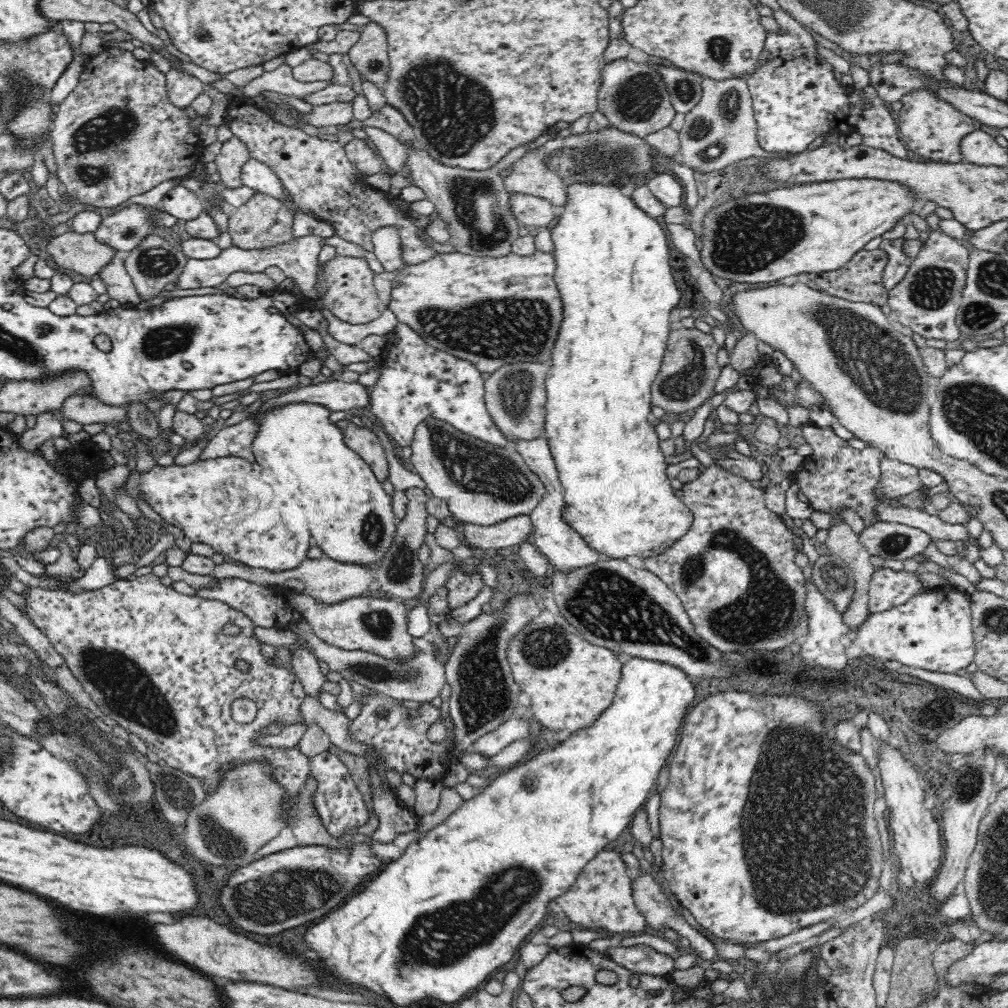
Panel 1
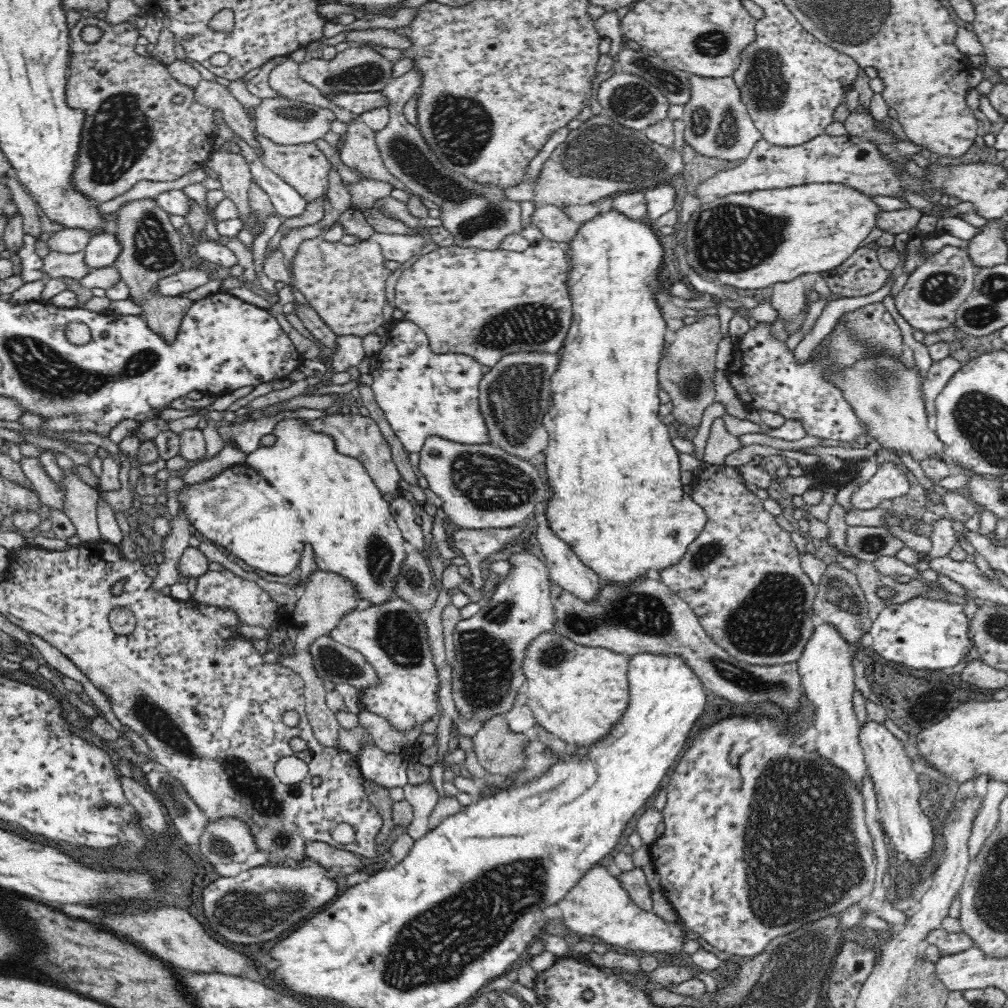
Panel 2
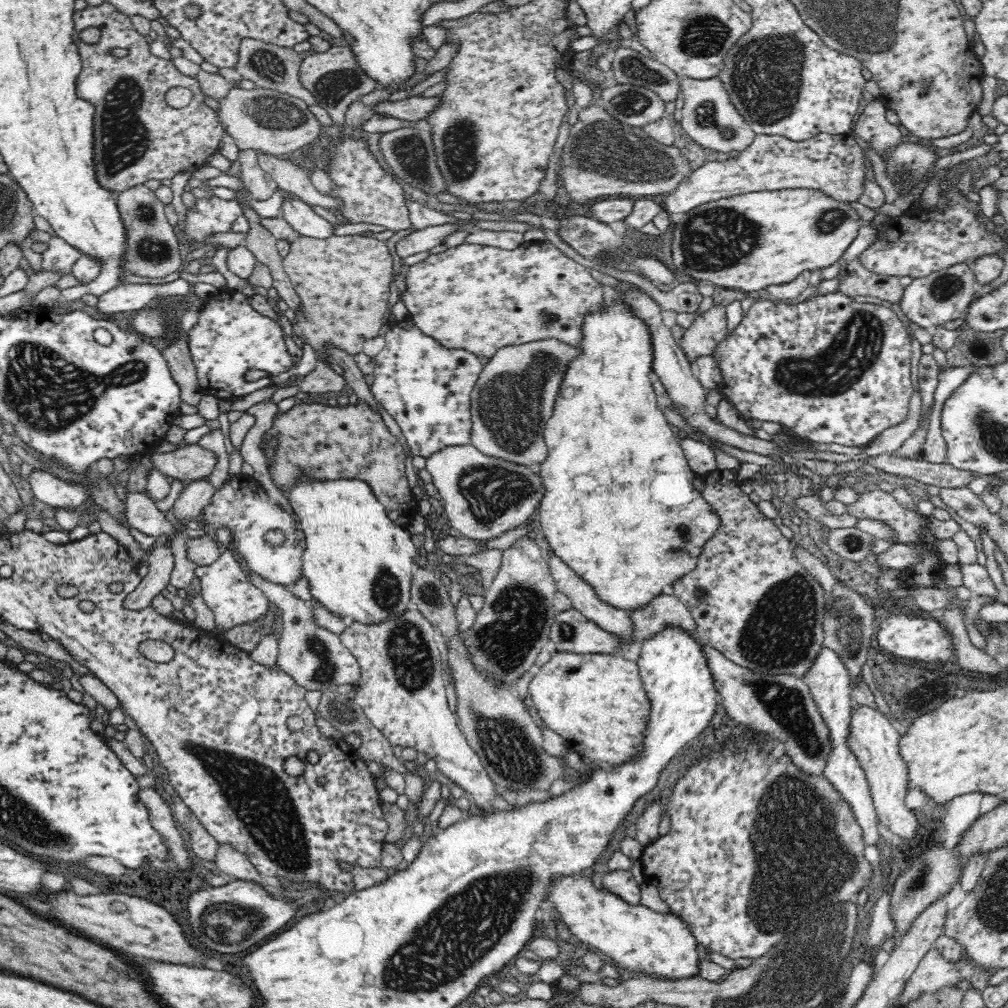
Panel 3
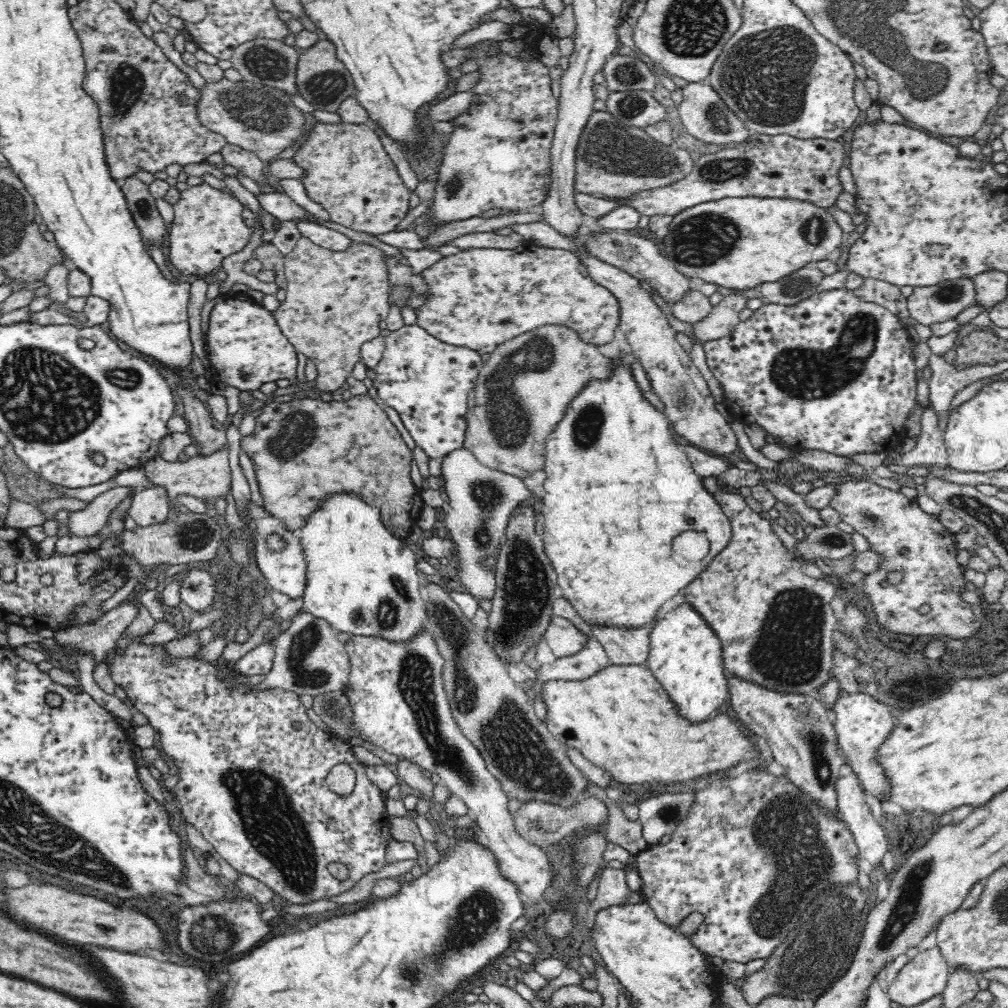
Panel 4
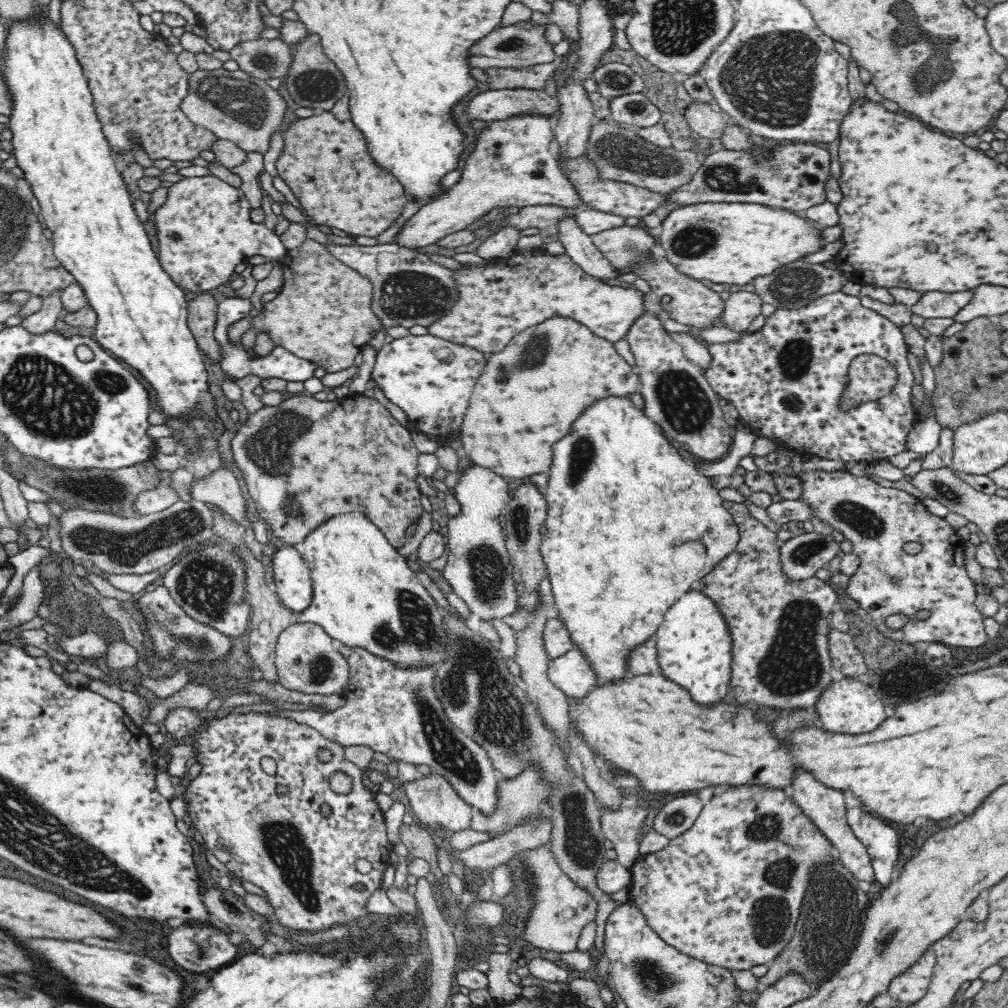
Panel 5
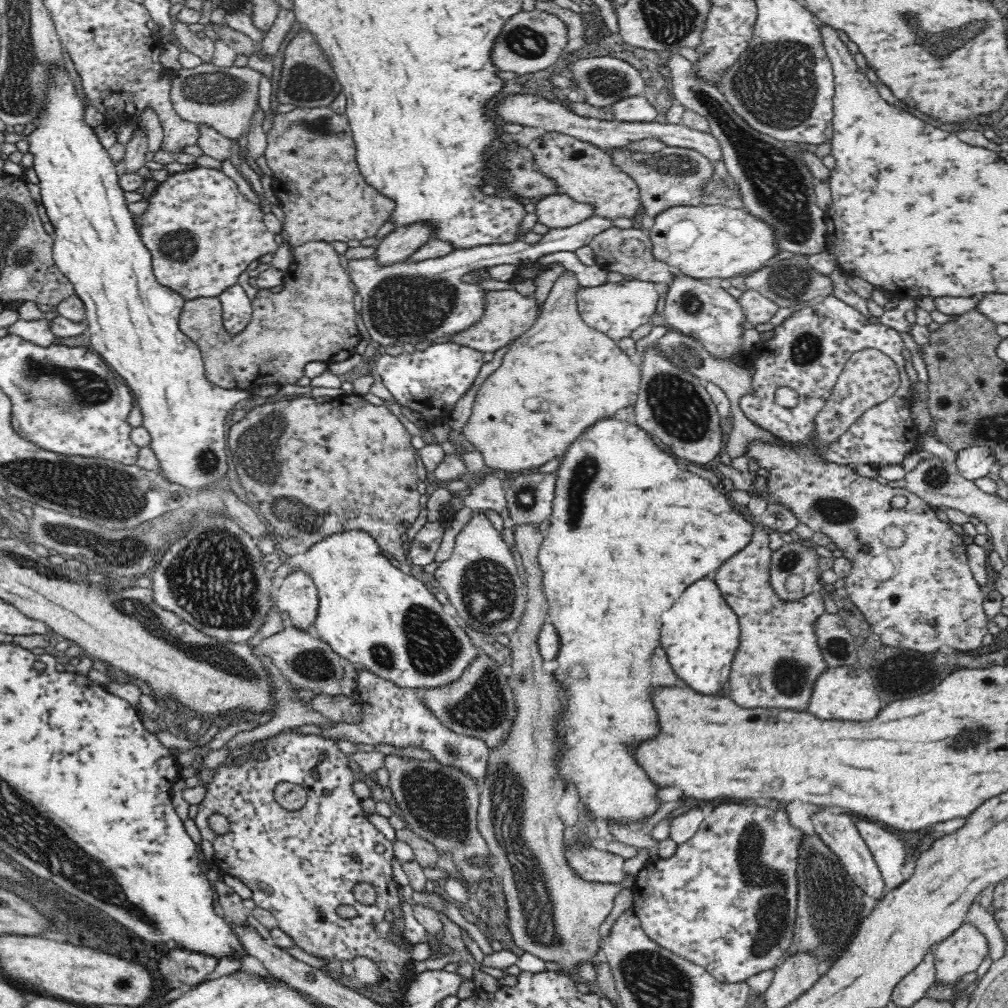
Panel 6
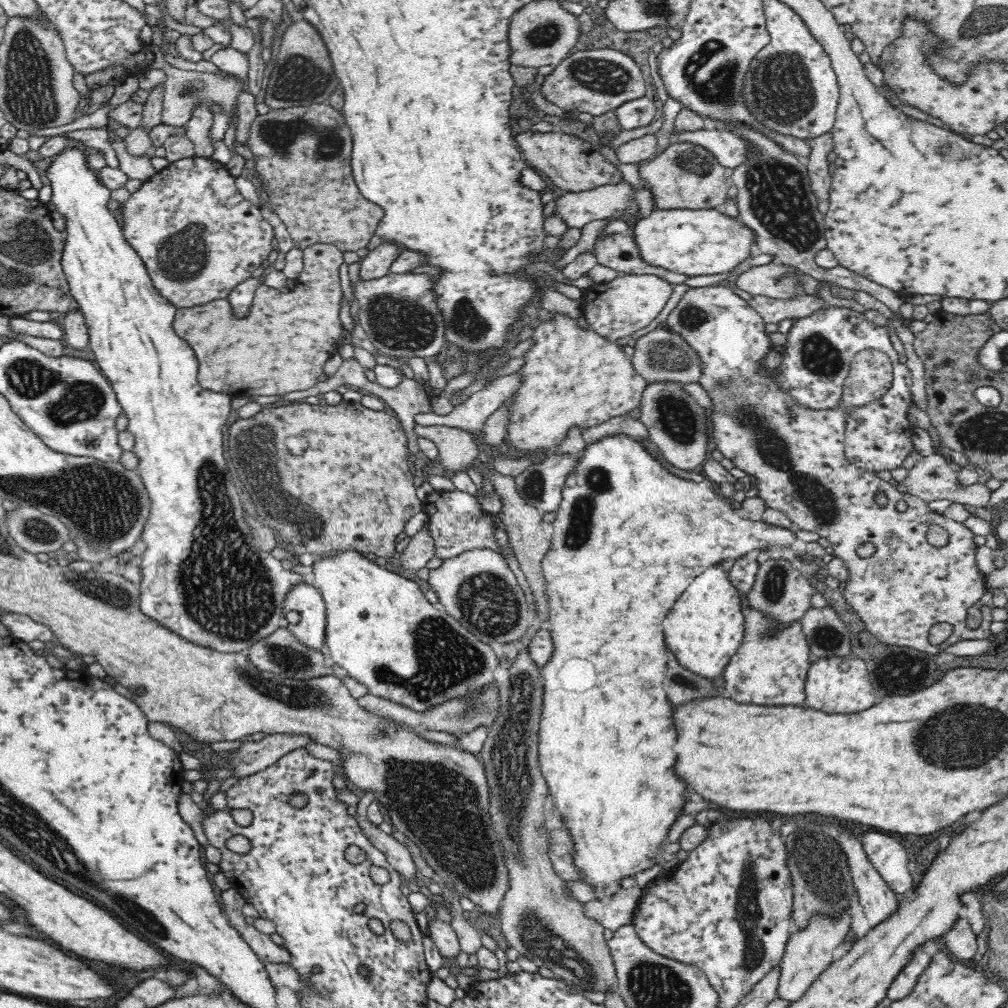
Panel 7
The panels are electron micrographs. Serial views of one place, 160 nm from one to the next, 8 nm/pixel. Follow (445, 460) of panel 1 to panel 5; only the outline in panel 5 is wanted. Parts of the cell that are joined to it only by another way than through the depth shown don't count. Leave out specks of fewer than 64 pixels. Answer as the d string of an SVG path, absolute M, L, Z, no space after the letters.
M473 462L462 466L458 474L454 497L460 503L460 512L450 516L446 524L448 562L442 572L471 612L489 621L504 618L516 611L516 589L501 516L504 505L511 499L510 483Z

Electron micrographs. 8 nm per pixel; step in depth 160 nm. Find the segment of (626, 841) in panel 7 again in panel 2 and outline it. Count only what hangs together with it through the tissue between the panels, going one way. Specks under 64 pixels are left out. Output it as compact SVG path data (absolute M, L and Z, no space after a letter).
M611 208L608 212L602 212L592 220L582 223L582 227L570 238L568 243L569 248L566 251L568 257L566 258L568 258L570 270L568 270L567 290L569 290L572 301L572 320L559 352L560 360L556 372L551 376L550 403L546 414L543 416L543 427L549 435L548 444L543 450L544 461L547 468L547 481L553 490L545 513L548 517L549 527L554 531L554 534L567 542L583 564L597 572L601 580L626 584L626 582L636 580L638 576L646 576L648 568L660 571L662 568L676 564L684 556L684 552L692 540L702 532L704 524L708 520L704 509L696 504L690 495L684 493L684 485L680 483L678 451L670 441L666 424L662 423L661 417L658 415L660 399L658 398L657 372L662 350L664 350L667 318L663 317L666 313L658 305L655 295L661 291L660 272L664 249L651 226L646 225L640 219L628 218L616 208Z

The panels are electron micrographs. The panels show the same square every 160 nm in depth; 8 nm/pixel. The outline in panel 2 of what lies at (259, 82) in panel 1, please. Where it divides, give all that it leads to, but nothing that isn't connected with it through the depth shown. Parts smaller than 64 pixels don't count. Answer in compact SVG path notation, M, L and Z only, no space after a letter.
M289 58L283 64L277 65L269 74L270 86L284 98L295 102L331 108L337 119L347 124L350 121L360 120L360 114L338 107L336 103L332 103L328 97L323 95L319 88L302 80L298 66Z

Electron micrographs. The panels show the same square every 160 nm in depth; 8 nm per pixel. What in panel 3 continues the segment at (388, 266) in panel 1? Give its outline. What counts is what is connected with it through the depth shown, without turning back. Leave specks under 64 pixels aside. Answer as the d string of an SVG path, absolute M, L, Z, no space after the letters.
M447 223L412 232L395 242L396 254L400 258L406 258L419 252L436 251L444 238L458 228L459 226L454 226L453 223Z

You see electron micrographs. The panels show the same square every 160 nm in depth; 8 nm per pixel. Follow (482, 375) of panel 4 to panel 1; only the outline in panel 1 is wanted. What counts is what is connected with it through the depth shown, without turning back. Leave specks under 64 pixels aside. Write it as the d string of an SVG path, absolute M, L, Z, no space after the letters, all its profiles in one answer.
M551 361L543 363L505 364L491 373L484 381L485 405L492 415L496 427L508 441L512 438L532 440L540 436L542 426L545 426L545 404L547 392L545 380Z

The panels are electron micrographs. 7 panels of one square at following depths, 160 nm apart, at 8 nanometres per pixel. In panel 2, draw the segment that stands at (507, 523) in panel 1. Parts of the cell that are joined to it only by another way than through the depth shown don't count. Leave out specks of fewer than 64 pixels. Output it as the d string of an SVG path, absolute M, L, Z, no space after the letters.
M521 526L510 528L462 528L452 534L452 544L462 552L472 572L471 586L480 592L485 588L485 579L480 562L516 540L523 532Z

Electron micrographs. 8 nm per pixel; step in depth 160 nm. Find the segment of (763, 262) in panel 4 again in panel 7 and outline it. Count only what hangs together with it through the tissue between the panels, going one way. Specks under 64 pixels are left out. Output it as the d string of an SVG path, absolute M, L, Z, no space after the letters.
M715 209L654 210L649 218L634 226L633 235L646 263L677 272L682 276L710 276L736 268L752 257L750 250L757 236L740 221Z

